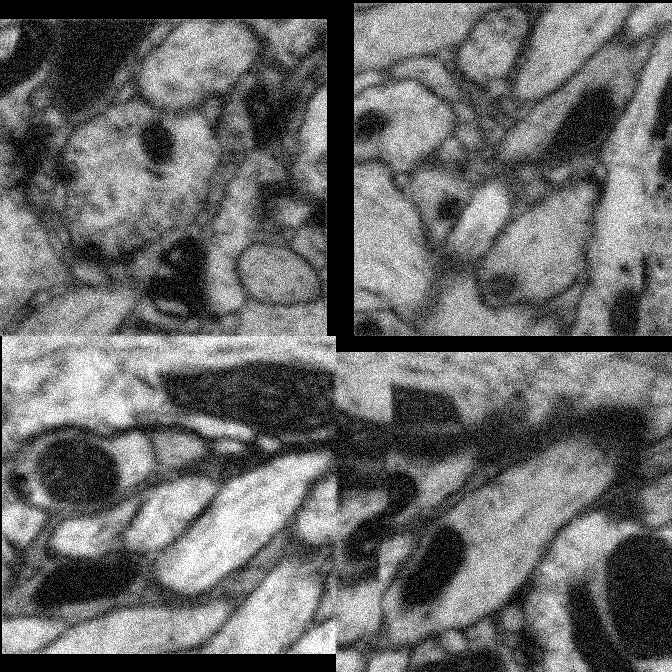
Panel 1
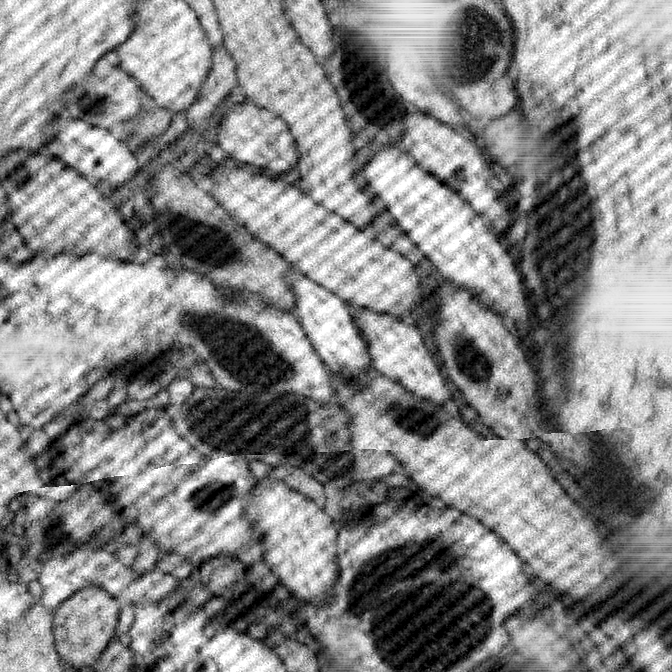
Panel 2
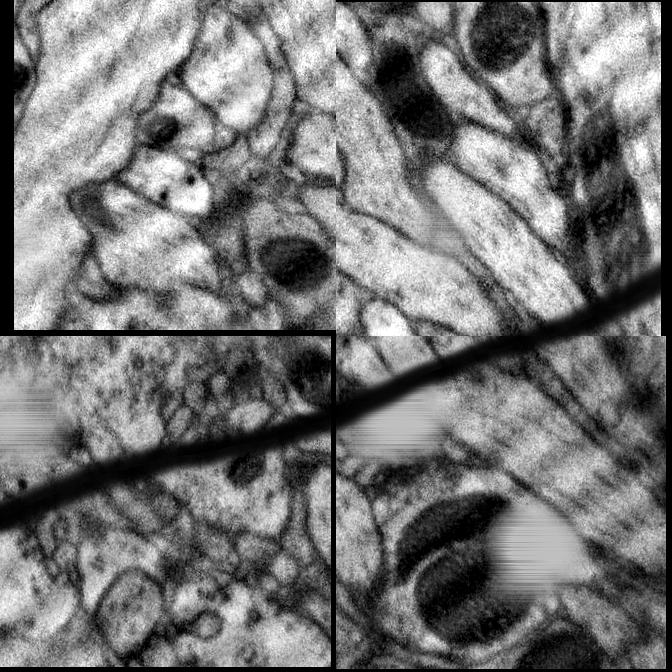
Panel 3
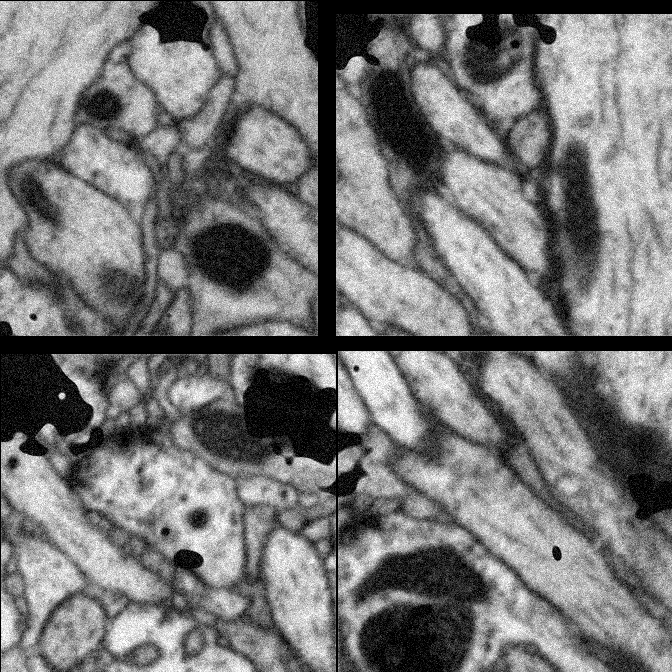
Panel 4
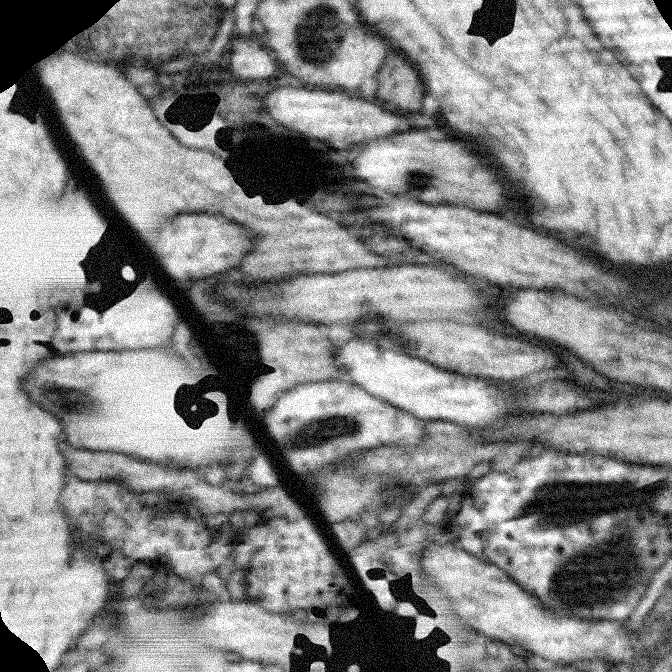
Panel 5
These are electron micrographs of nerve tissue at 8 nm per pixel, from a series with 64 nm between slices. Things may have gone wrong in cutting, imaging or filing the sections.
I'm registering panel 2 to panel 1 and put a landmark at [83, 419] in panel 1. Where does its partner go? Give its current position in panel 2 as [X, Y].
[520, 49]

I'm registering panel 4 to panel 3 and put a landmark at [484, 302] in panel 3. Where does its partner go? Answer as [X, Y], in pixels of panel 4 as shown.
[444, 305]

